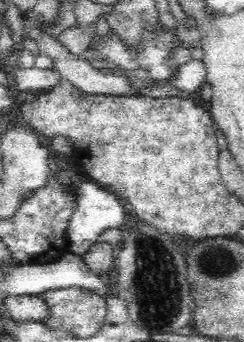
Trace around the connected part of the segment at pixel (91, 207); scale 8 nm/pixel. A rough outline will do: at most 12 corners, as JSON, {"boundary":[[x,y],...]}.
{"boundary":[[92,181],[73,189],[64,248],[83,255],[124,224],[118,197]]}

